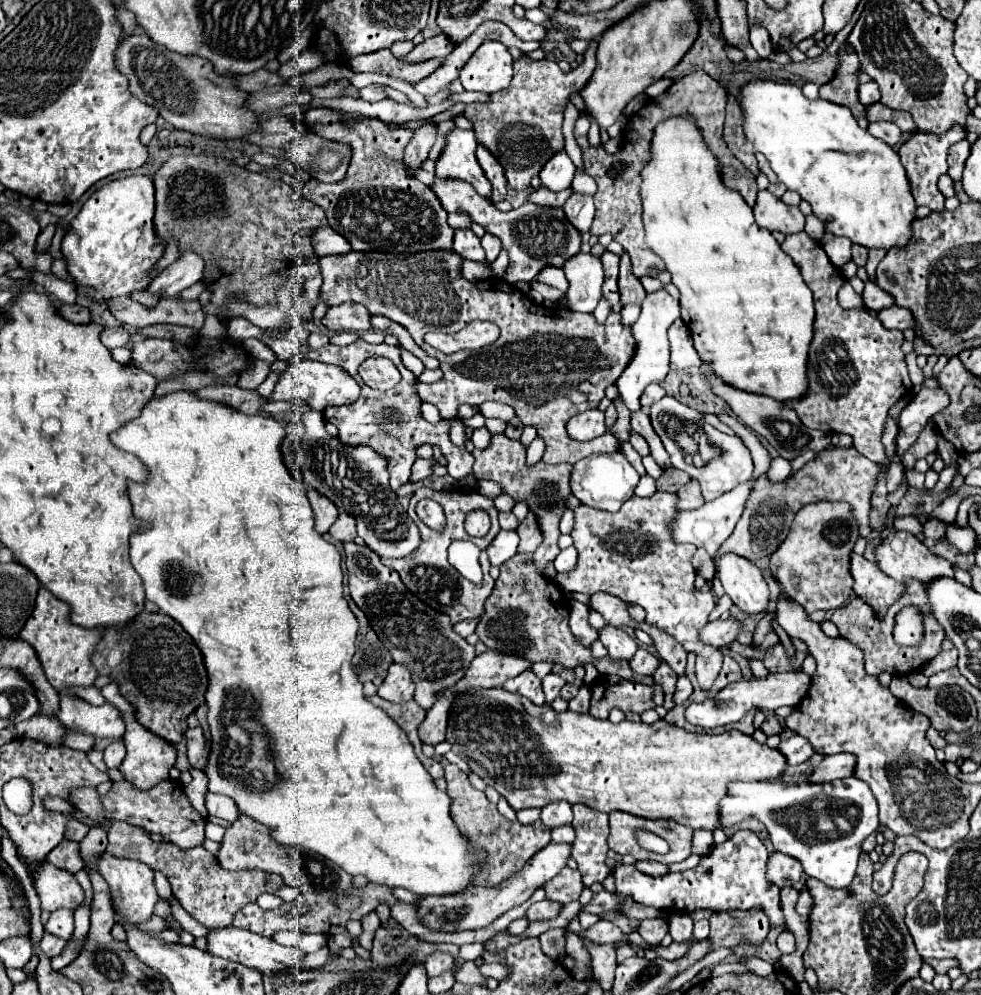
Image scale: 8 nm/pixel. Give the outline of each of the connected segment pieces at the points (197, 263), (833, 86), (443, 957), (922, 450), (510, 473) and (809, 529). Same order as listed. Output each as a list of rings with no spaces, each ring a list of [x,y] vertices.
[[[182,255],[178,261],[174,261],[168,269],[164,269],[158,277],[152,279],[148,291],[160,293],[160,297],[176,297],[180,291],[192,287],[202,279],[202,259],[198,255]]]
[[[844,43],[844,49],[838,53],[838,71],[834,77],[820,87],[820,97],[850,107],[854,113],[858,125],[862,129],[868,127],[866,119],[866,107],[858,99],[858,73],[860,73],[860,61],[858,55],[852,51],[848,43]]]
[[[434,953],[434,955],[430,955],[426,959],[424,967],[426,967],[428,977],[442,975],[442,973],[446,973],[446,971],[450,971],[454,967],[454,957],[448,955],[448,953]]]
[[[928,423],[928,425],[922,429],[918,441],[916,441],[916,443],[906,451],[906,455],[902,457],[904,467],[906,467],[906,469],[912,469],[918,459],[924,459],[924,457],[930,455],[930,453],[936,453],[936,447],[938,447],[938,431],[936,431],[936,427],[934,427],[932,423]]]
[[[496,433],[490,439],[490,445],[486,449],[474,449],[474,475],[476,479],[492,479],[500,483],[502,493],[510,495],[514,501],[526,501],[530,513],[536,515],[540,531],[542,531],[542,543],[534,551],[534,563],[538,571],[542,573],[544,565],[548,561],[554,561],[560,553],[558,539],[560,539],[560,519],[564,515],[566,499],[570,497],[570,463],[560,465],[548,465],[544,461],[538,461],[536,465],[526,463],[526,447],[520,443],[520,439],[508,439],[504,433]]]
[[[820,501],[806,505],[794,517],[790,535],[784,539],[782,547],[770,555],[770,573],[808,613],[818,609],[838,609],[850,599],[852,593],[848,561],[856,539],[858,523],[854,523],[848,503]]]

